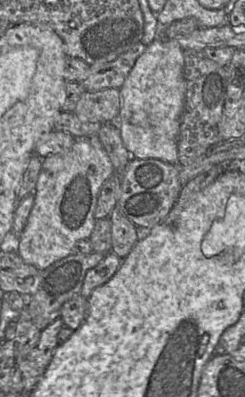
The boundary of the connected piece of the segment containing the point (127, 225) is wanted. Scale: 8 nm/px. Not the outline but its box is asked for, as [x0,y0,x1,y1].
[109,205,142,259]

